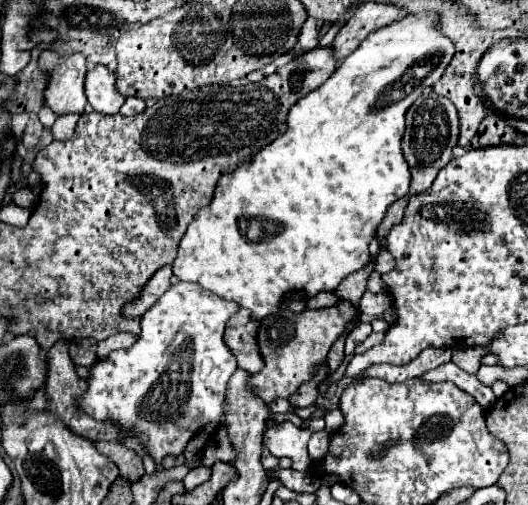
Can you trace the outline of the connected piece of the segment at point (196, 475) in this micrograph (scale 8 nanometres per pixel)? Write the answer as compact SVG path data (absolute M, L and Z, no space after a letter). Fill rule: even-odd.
M195 467L195 469L191 469L191 489L193 487L197 487L197 485L201 485L203 481L207 481L211 477L211 467Z

